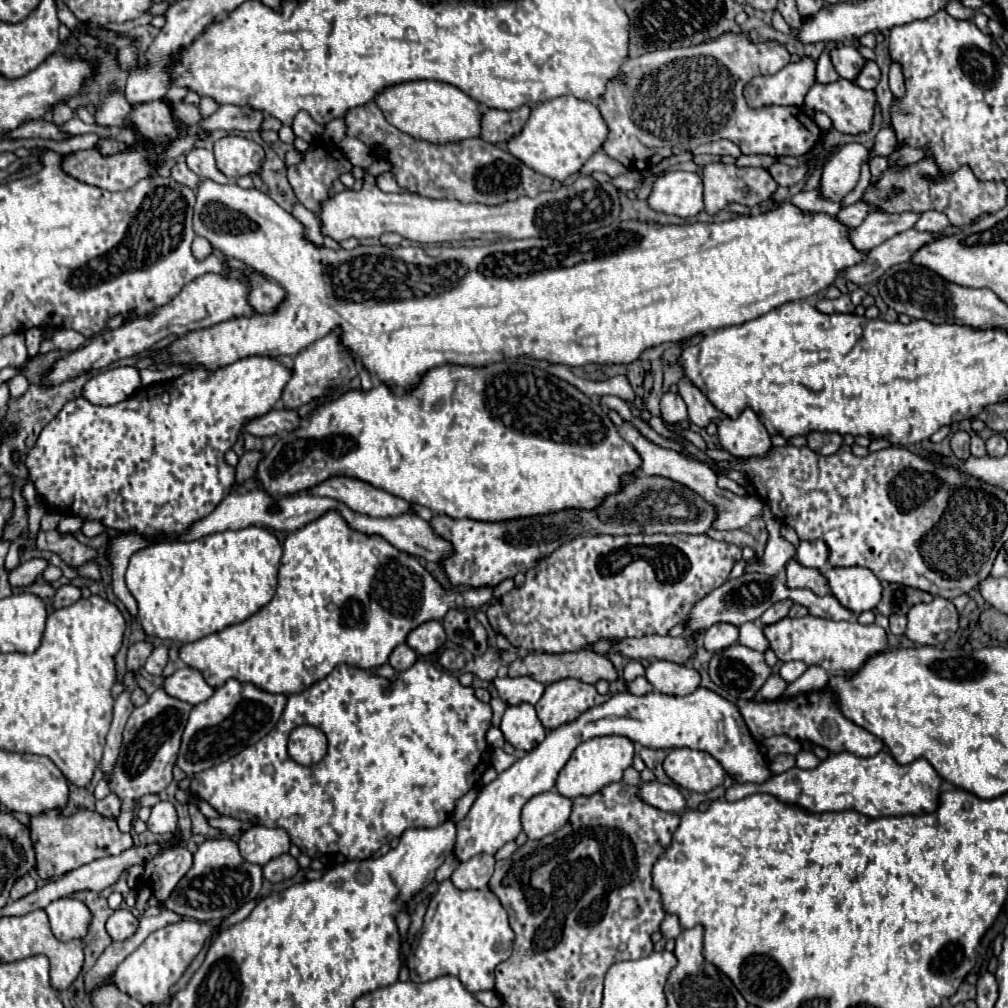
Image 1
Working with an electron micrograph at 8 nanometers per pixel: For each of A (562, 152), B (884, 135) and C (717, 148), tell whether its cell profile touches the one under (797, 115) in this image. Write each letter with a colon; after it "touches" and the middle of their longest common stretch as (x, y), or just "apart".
A: touches (604, 122)
B: apart
C: touches (720, 139)

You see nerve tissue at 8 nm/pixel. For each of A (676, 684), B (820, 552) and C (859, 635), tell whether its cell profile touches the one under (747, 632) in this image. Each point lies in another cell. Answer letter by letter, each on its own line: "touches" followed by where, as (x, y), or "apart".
A: apart
B: apart
C: touches (765, 637)

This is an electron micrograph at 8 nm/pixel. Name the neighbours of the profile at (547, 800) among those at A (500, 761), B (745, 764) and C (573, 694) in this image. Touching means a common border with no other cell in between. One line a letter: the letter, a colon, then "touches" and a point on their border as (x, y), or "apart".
A: apart
B: touches (526, 802)
C: apart

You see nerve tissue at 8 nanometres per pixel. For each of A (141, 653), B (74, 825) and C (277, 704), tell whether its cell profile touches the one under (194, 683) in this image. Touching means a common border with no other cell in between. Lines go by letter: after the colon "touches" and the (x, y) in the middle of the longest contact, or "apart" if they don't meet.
A: apart
B: apart
C: touches (206, 699)

